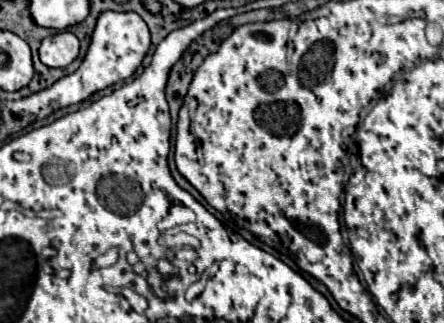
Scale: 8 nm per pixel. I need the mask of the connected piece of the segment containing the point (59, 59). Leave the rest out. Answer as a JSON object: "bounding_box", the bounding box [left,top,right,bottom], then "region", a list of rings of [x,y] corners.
{"bounding_box":[38,31,80,67],"region":[[[62,31],[46,37],[38,49],[38,55],[40,61],[48,67],[66,67],[78,57],[78,51],[80,51],[80,43],[76,35],[70,31]]]}

